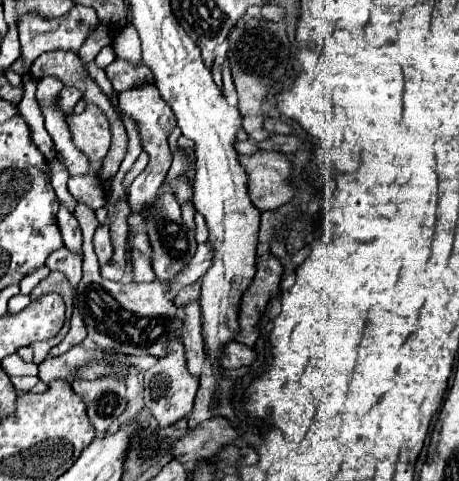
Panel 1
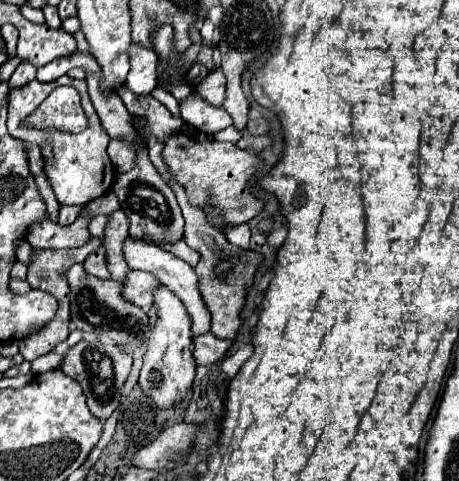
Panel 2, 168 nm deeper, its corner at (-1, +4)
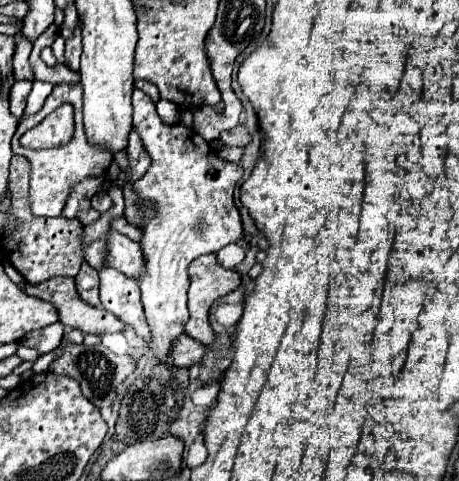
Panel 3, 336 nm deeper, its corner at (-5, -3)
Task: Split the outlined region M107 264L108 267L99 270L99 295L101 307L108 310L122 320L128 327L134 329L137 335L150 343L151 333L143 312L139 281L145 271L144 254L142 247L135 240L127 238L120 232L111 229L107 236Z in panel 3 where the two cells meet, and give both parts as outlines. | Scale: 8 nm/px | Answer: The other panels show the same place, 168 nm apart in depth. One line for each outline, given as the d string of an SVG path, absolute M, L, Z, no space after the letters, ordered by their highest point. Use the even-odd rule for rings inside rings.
M111 229L107 236L107 246L108 267L140 281L145 271L144 254L140 244Z
M111 267L100 269L99 295L101 307L134 329L146 343L150 343L151 333L143 312L139 281Z

